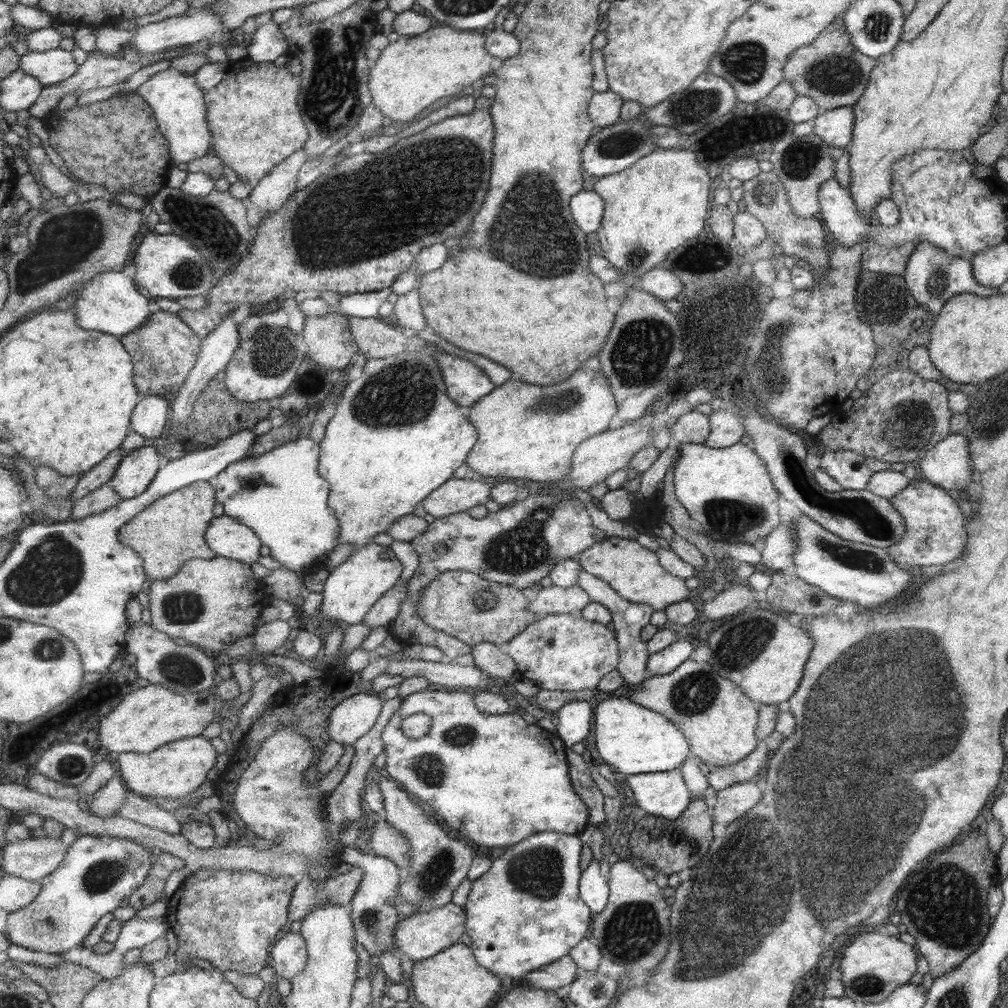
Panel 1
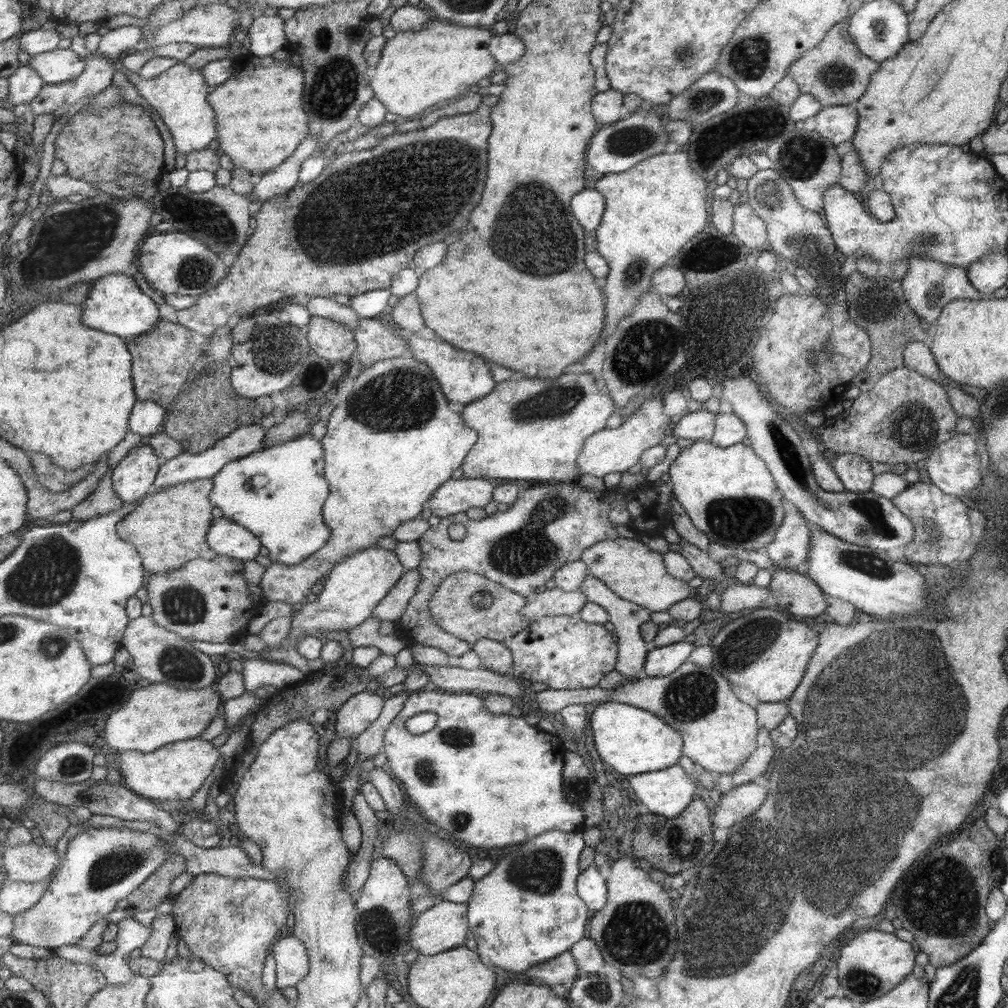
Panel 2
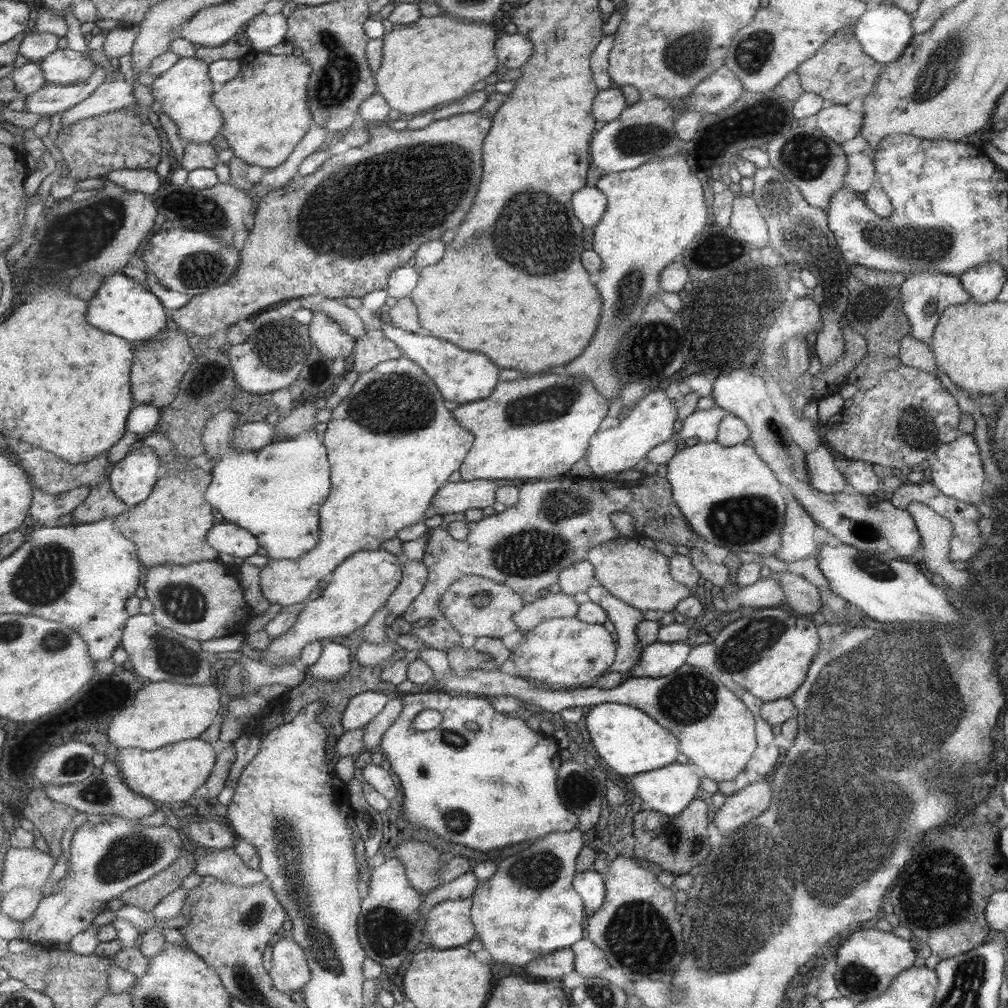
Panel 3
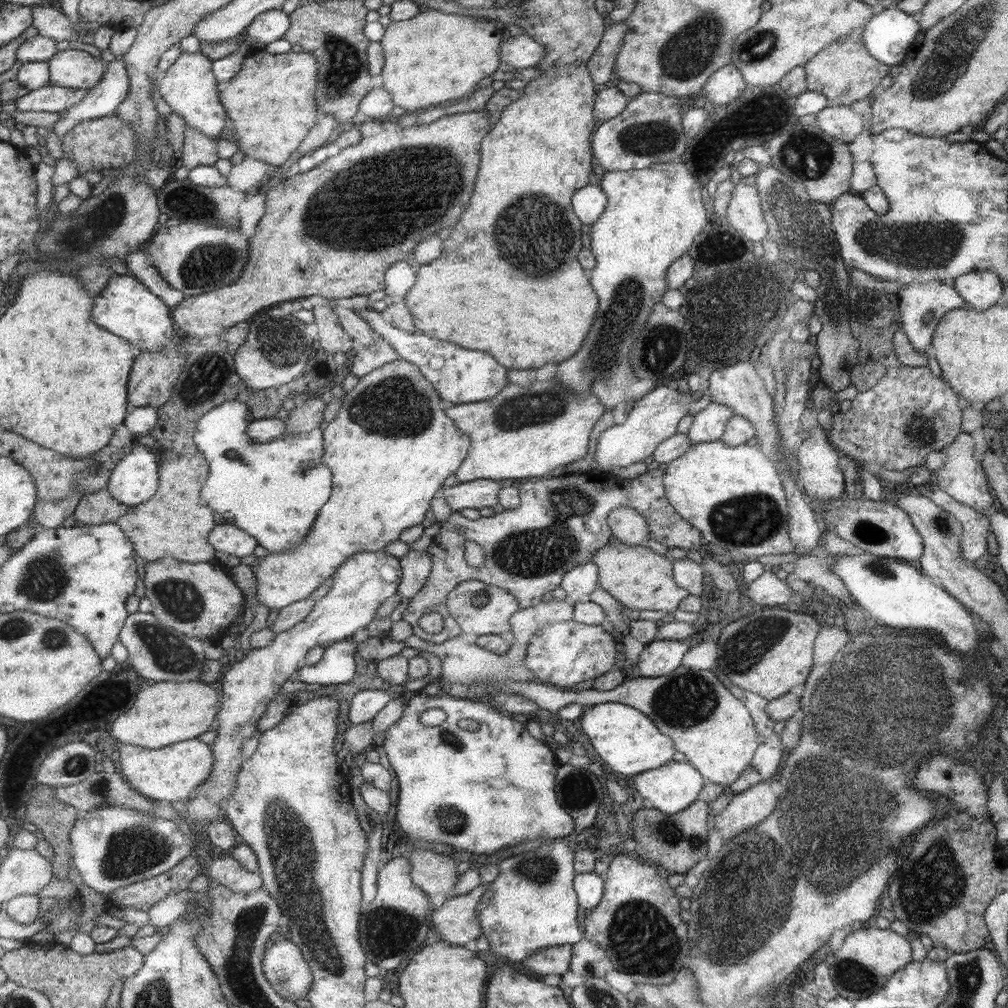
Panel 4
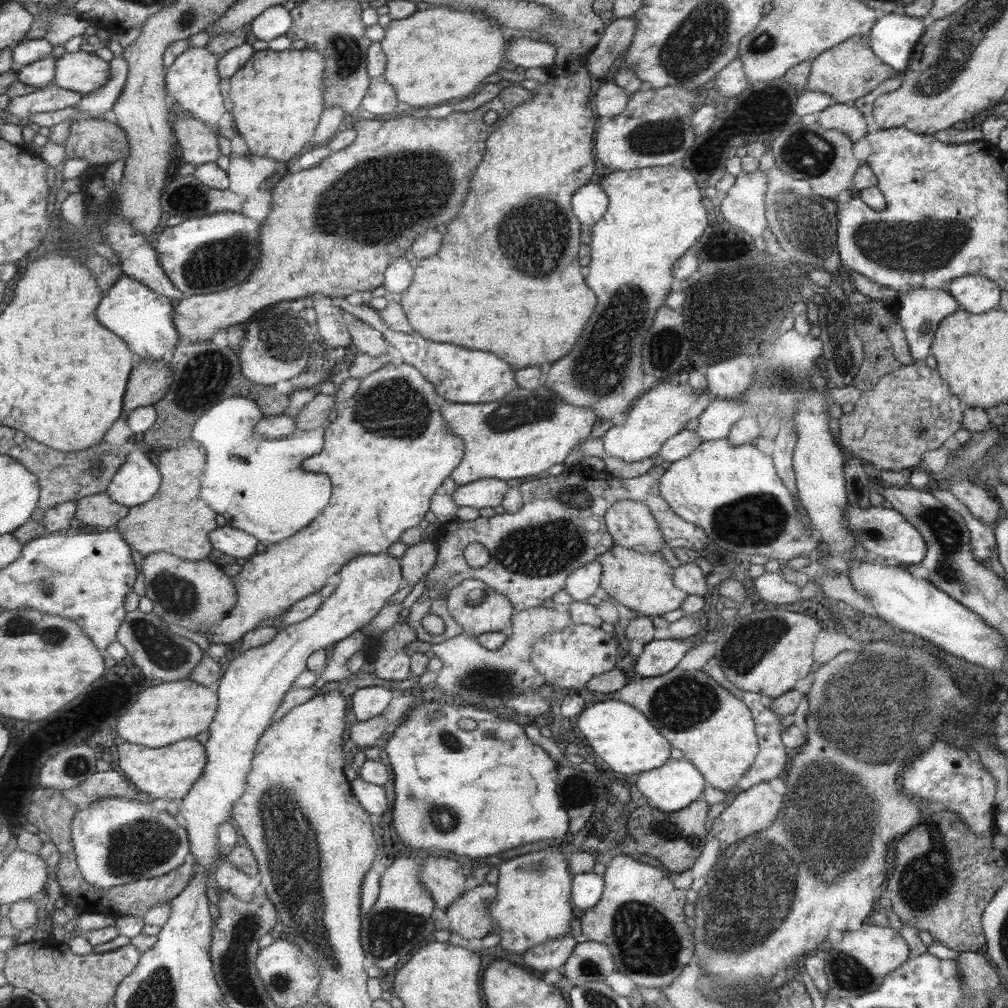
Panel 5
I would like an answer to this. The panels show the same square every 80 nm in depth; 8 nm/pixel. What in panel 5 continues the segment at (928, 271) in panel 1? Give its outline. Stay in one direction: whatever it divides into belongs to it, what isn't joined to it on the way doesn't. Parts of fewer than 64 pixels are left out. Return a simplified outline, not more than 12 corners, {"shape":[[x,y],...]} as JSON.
{"shape":[[944,288],[899,293],[896,314],[913,363],[958,309]]}

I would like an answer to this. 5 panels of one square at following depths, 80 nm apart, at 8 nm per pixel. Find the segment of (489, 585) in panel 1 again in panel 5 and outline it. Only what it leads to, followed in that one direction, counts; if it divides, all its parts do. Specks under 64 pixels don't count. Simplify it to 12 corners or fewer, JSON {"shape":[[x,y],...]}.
{"shape":[[479,579],[443,602],[472,637],[511,627],[510,598]]}

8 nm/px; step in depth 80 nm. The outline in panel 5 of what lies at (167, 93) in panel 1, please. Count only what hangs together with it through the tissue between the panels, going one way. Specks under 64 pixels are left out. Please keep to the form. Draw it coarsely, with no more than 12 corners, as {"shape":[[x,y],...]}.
{"shape":[[189,47],[167,68],[170,101],[214,132],[227,114],[220,57]]}

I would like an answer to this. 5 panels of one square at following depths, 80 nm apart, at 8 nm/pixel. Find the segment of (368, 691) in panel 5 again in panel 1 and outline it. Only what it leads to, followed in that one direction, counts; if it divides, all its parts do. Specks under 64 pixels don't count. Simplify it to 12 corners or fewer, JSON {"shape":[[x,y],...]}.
{"shape":[[359,693],[334,708],[332,740],[354,746],[375,726],[381,694]]}

